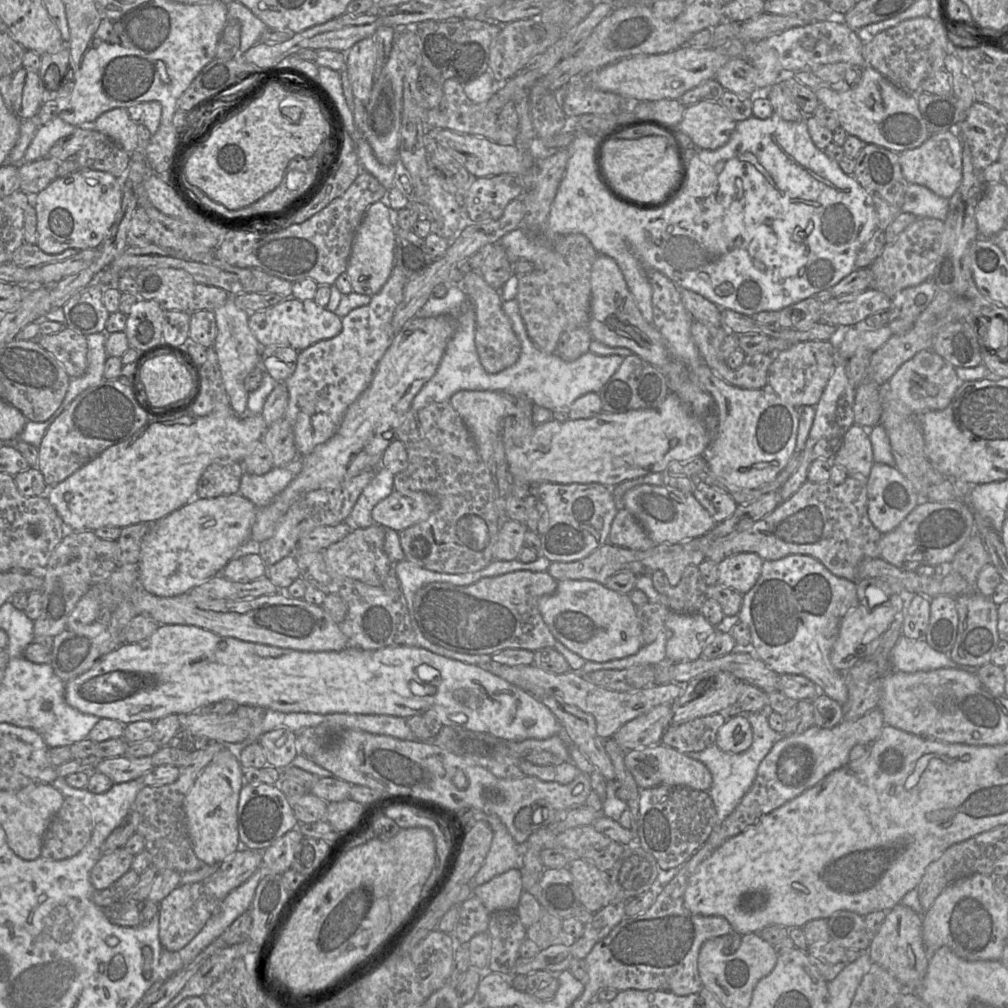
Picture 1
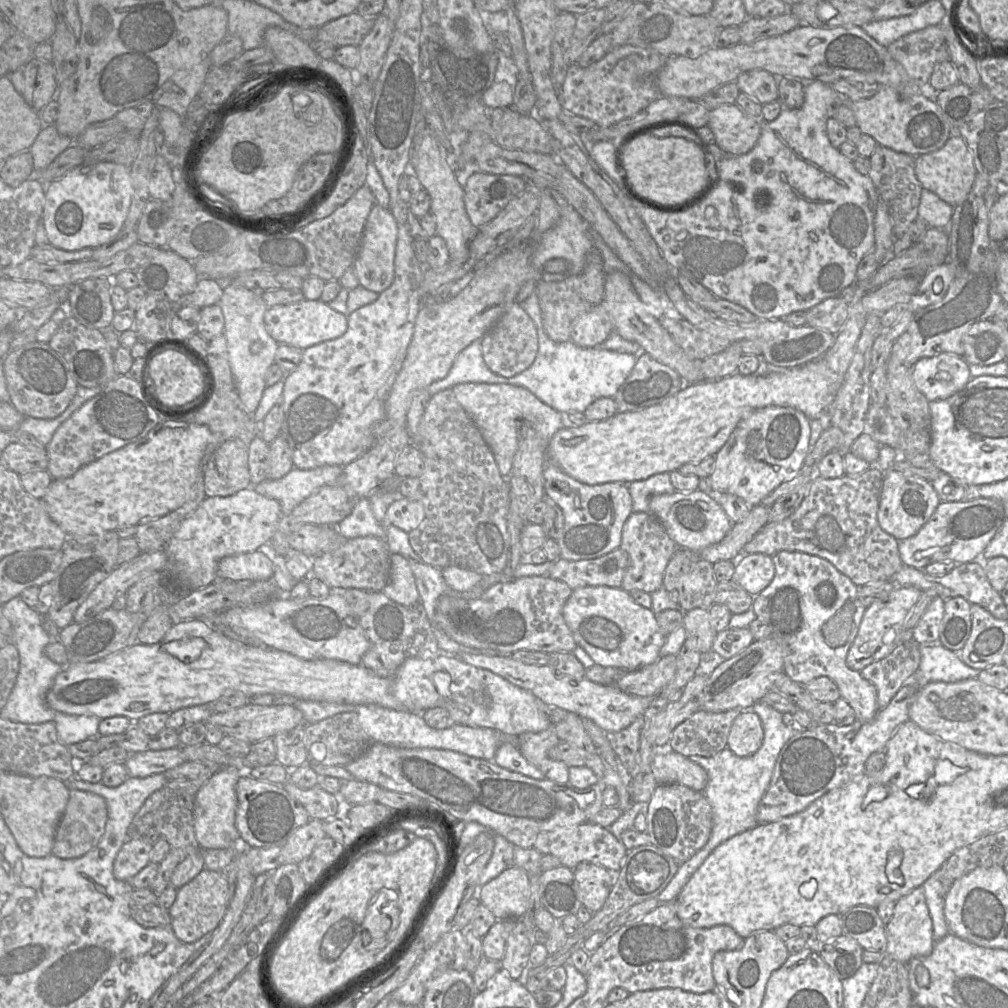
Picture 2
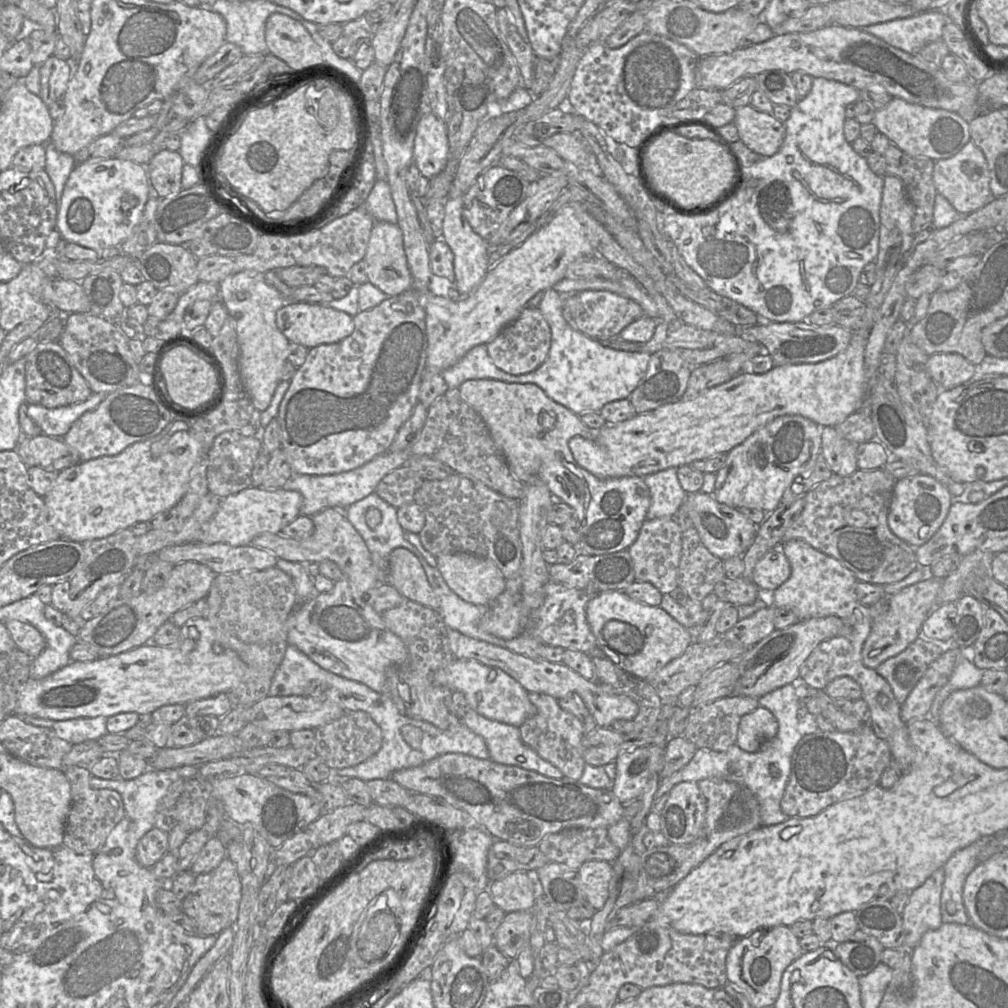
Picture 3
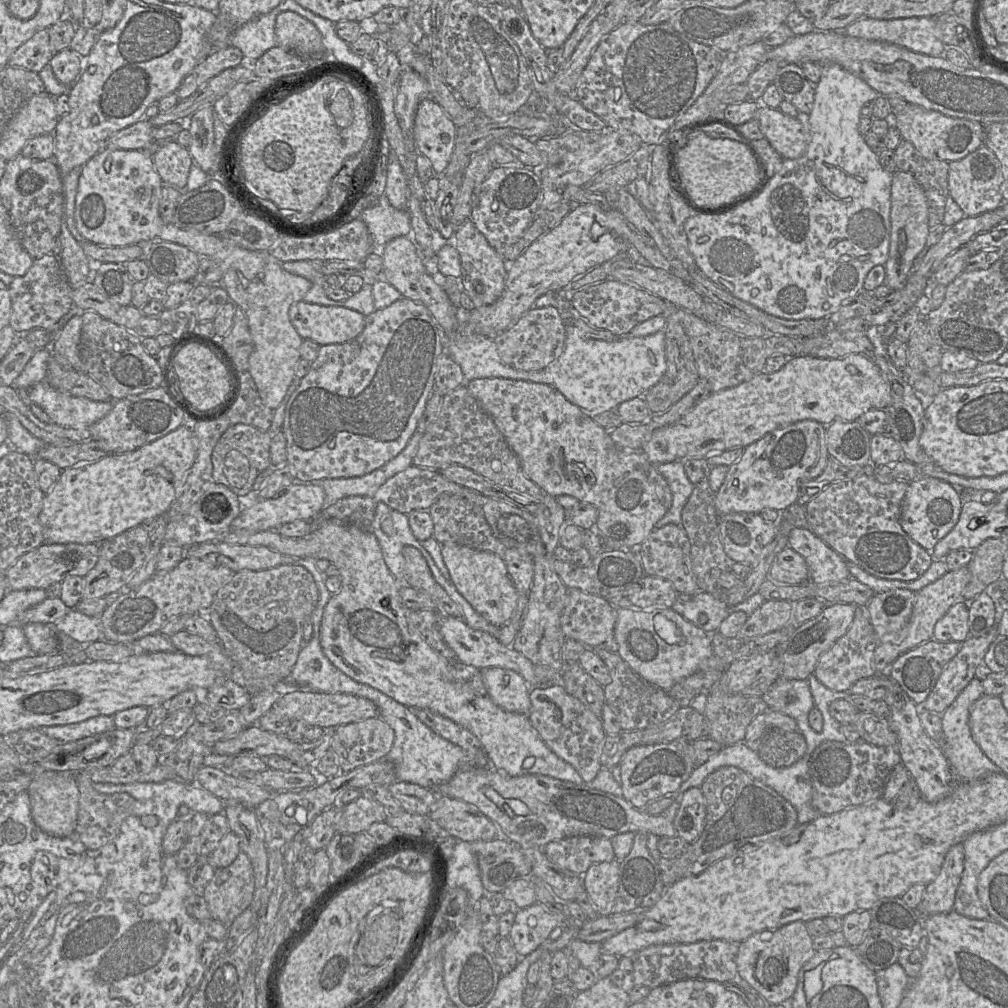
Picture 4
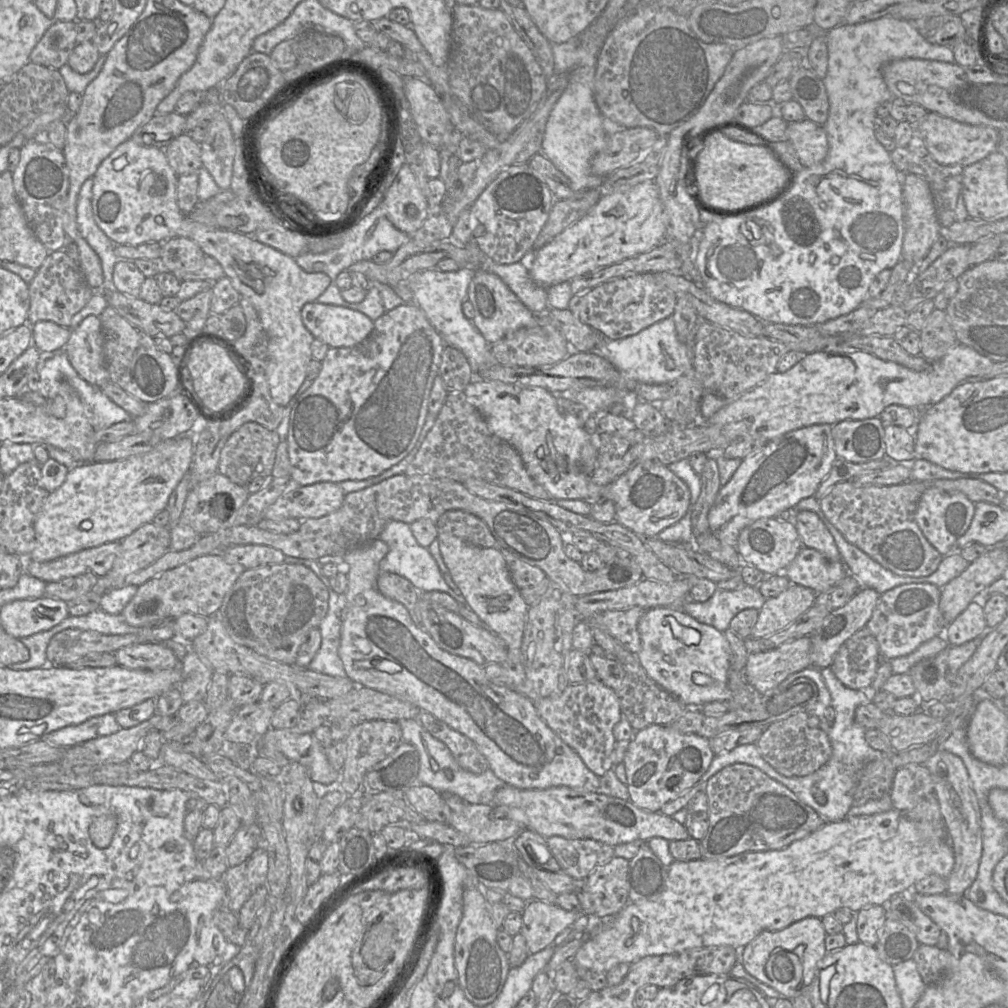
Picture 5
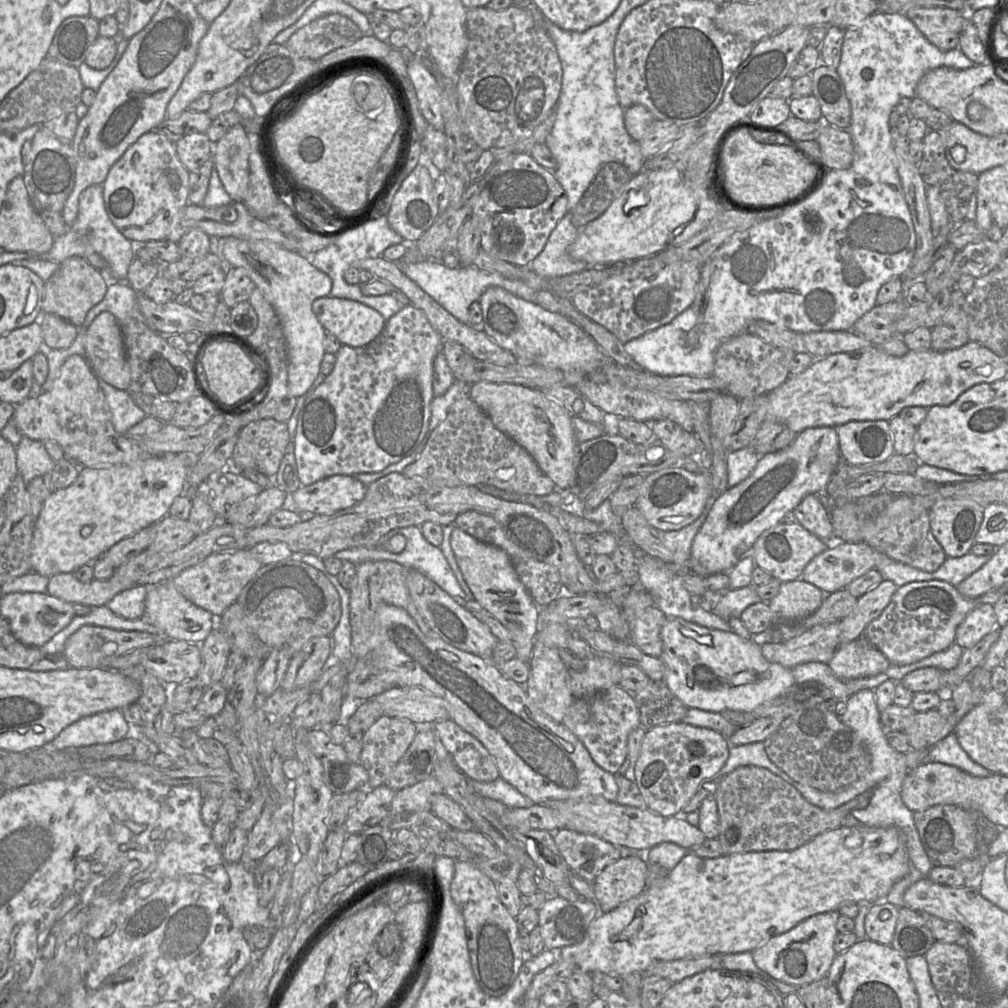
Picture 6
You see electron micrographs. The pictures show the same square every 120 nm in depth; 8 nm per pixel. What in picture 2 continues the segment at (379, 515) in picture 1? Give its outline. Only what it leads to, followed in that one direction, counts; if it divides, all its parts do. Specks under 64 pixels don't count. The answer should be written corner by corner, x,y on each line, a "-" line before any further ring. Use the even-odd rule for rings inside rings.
398,497
387,509
386,524
409,533
419,527
425,518
422,505
404,497

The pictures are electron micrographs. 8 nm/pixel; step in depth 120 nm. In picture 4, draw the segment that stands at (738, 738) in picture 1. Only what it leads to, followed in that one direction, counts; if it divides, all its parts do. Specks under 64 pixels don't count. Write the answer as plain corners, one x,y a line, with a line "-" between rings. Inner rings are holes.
766,710
757,715
747,727
744,743
758,752
765,735
773,728
798,730
796,721
781,712

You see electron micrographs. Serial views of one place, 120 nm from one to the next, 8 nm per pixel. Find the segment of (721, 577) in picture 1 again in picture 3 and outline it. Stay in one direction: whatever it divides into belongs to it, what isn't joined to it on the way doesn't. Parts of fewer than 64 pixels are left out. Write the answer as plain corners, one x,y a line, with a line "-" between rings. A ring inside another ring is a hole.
781,547
769,550
755,565
752,582
766,593
772,593
780,587
791,574
790,563

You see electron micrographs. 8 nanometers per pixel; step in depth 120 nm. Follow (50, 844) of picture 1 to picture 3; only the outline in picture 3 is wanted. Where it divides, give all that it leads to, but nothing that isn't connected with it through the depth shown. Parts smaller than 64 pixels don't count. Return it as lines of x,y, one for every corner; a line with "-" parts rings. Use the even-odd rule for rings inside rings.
69,766
63,770
71,785
72,803
66,820
63,845
78,854
98,849
112,829
125,816
121,795
111,789
94,789
90,786
92,776
88,767

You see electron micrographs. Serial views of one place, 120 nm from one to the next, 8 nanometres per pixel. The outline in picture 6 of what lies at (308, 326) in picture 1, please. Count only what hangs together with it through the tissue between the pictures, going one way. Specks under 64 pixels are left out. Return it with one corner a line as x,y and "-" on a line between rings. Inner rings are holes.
318,298
312,310
327,333
333,334
342,345
352,347
362,347
373,341
386,323
378,311
350,299

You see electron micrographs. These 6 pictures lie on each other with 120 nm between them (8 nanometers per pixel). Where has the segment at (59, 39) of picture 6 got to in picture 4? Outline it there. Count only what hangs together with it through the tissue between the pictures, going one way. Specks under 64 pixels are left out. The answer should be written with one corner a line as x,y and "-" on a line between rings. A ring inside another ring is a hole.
48,28
36,32
10,56
8,66
20,67
38,73
48,65
53,52

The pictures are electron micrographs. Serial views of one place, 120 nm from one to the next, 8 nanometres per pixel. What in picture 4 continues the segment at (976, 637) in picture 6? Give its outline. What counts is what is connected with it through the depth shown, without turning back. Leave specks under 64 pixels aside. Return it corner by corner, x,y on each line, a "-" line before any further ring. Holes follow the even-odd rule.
960,601
952,605
934,626
933,639
941,642
960,642
969,638
968,603

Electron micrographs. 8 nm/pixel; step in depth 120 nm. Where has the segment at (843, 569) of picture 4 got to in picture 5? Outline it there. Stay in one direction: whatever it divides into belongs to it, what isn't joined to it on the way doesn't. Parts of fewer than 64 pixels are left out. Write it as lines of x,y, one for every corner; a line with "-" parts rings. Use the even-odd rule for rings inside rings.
807,510
798,512
794,525
803,547
819,551
829,561
842,561
833,536
816,513

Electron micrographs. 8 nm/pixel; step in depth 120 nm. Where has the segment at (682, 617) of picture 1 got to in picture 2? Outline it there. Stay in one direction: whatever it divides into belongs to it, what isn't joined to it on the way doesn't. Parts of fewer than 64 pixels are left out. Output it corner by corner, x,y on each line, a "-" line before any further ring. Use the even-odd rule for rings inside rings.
695,608
683,614
686,630
684,648
706,654
712,649
717,632
712,627
708,610

